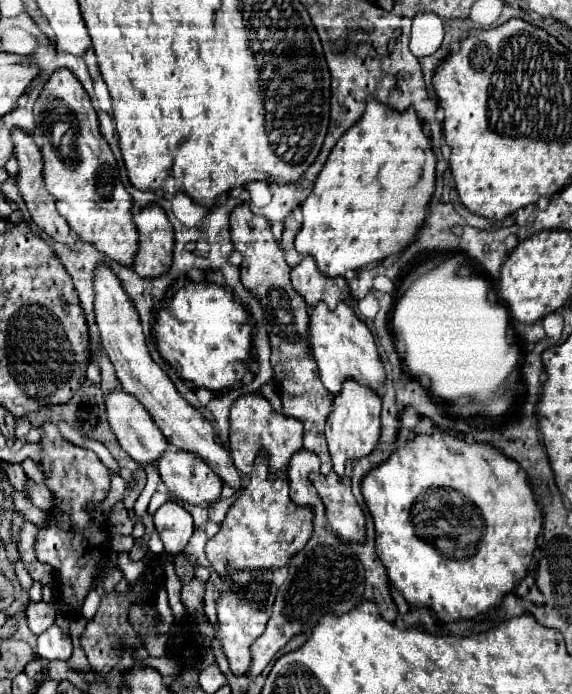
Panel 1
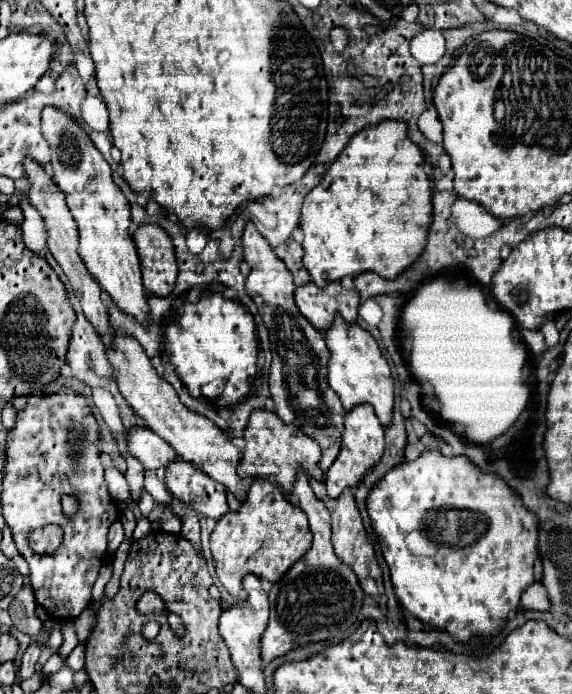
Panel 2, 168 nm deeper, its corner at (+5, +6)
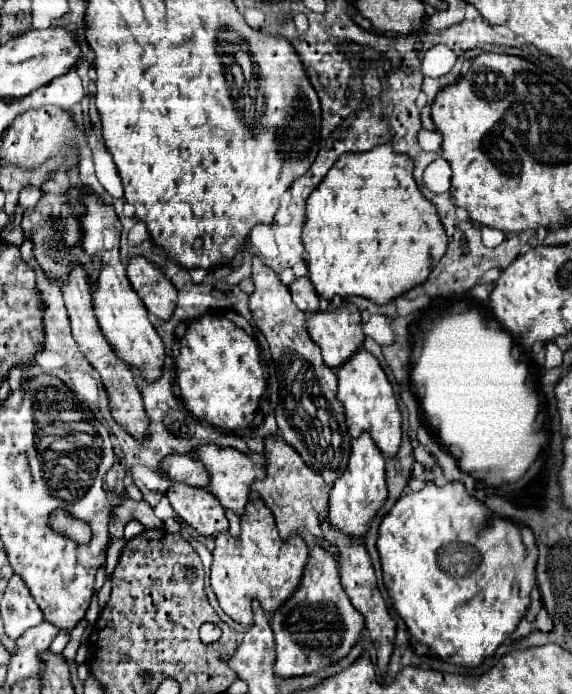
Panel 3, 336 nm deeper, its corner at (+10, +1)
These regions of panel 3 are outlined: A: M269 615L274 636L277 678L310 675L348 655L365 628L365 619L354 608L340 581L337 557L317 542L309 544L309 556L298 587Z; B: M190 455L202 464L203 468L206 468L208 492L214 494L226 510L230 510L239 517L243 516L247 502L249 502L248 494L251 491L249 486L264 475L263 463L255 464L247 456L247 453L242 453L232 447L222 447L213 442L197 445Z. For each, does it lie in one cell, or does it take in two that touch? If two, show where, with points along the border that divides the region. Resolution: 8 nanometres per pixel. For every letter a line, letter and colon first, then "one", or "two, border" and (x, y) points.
A: one
B: one

